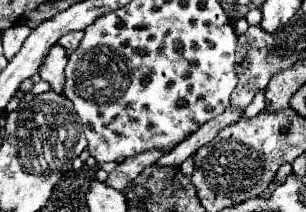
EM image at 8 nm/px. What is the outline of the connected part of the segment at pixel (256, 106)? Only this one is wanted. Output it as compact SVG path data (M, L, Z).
M263 92L261 94L255 94L255 98L253 98L253 102L247 106L247 110L245 110L245 118L253 118L253 116L257 116L259 112L263 112L263 108L265 108L265 96L263 96Z

